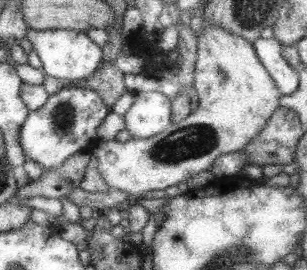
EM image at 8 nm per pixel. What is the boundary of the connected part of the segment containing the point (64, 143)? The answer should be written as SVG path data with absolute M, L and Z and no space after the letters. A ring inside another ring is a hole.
M64 87L49 95L46 104L31 111L22 126L22 146L27 160L36 161L46 171L69 161L74 154L89 152L98 143L96 129L106 116L108 106L90 88Z

